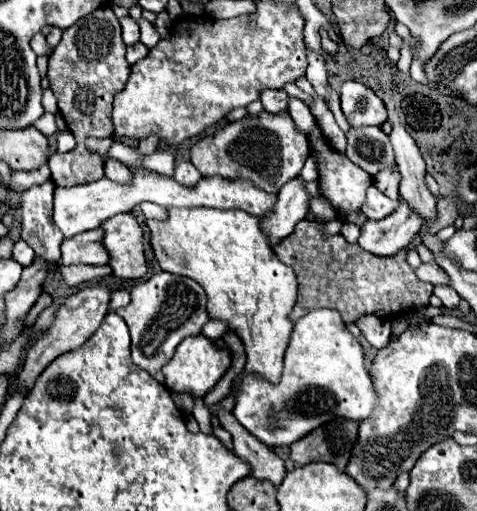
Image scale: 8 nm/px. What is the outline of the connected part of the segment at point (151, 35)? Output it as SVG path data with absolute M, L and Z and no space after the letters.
M142 17L139 23L140 41L149 49L156 46L160 40L160 36L152 23Z

